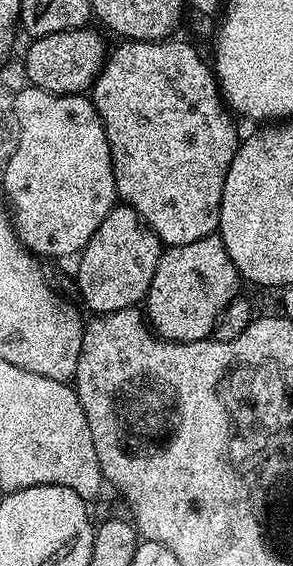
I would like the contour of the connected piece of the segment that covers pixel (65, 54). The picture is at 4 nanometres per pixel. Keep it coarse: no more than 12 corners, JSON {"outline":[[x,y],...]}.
{"outline":[[92,26],[35,37],[27,83],[87,93],[109,51]]}

